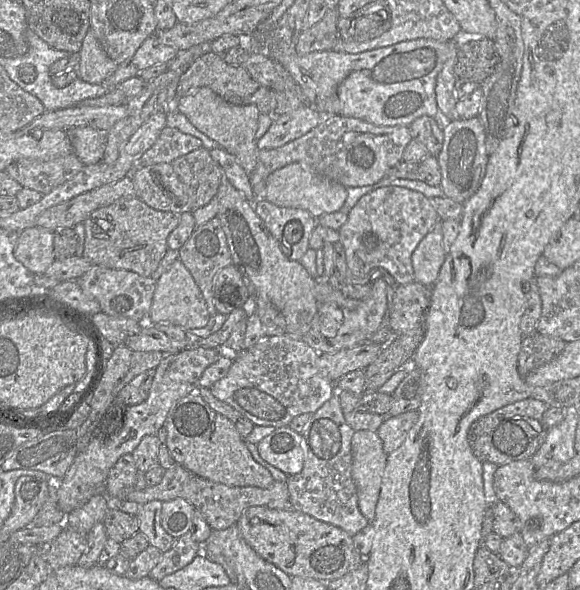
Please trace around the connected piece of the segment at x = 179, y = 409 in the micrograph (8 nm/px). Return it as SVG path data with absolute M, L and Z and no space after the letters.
M199 388L196 392L191 393L183 398L181 398L169 411L168 416L166 418L165 427L167 430L167 447L173 459L175 460L176 464L181 465L185 469L189 470L190 472L194 473L195 475L207 479L209 481L215 483L221 483L229 487L259 487L262 489L270 488L273 485L275 480L272 478L270 472L265 469L263 466L258 464L254 458L252 457L251 453L246 447L246 440L240 435L238 430L236 429L235 425L225 416L219 414L218 412L214 411L210 406L205 402L205 400L199 394Z

